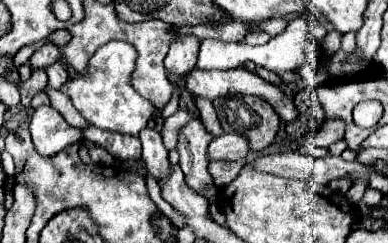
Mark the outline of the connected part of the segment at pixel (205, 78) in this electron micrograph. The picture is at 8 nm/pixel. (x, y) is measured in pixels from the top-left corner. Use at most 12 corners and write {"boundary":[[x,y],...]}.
{"boundary":[[199,70],[183,76],[193,96],[215,100],[225,94],[265,98],[291,122],[293,98],[245,70]]}

